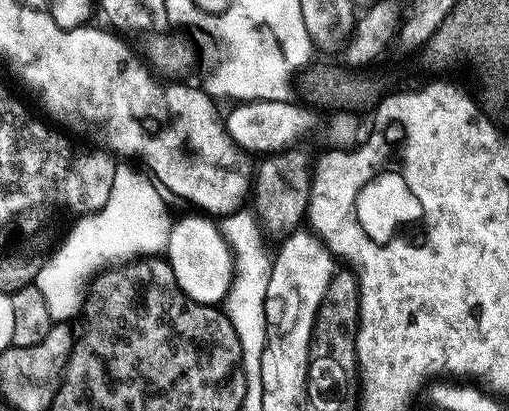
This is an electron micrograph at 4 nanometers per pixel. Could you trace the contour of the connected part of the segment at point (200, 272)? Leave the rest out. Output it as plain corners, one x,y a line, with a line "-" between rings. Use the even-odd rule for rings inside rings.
210,216
183,217
171,226
171,234
167,240
165,260
173,267
173,275
177,275
177,283
189,299
202,305
218,306
231,286
233,262
231,248
219,231
218,224

